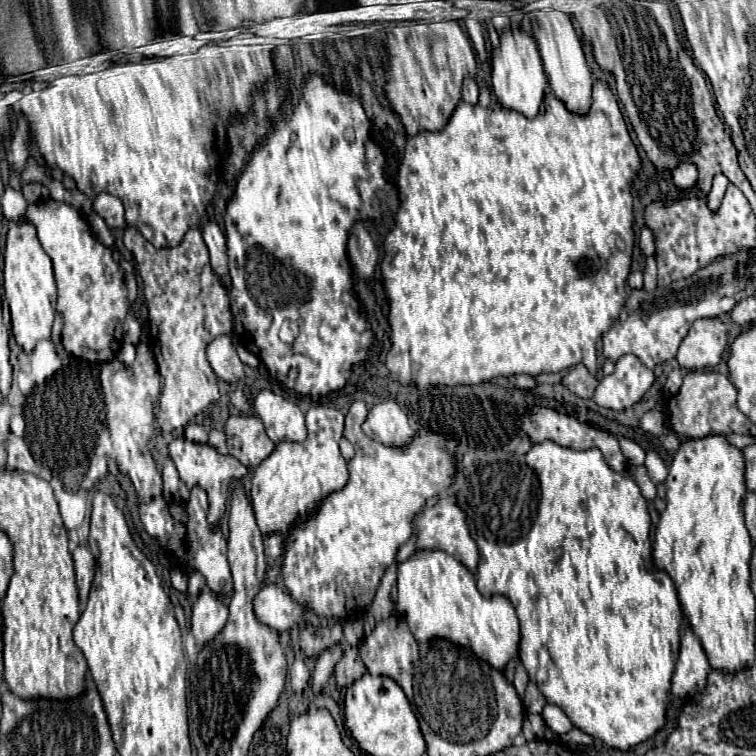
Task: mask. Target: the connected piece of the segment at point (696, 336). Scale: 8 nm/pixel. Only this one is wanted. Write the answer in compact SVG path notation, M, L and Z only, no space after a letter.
M699 319L691 325L687 337L681 341L677 361L681 367L705 369L715 367L727 347L727 325L719 319Z

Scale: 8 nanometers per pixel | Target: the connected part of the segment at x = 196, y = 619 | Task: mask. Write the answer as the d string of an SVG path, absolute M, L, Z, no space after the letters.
M203 587L193 603L191 613L191 633L195 637L195 645L203 647L207 641L211 641L223 629L227 617L229 609L223 605L223 601Z

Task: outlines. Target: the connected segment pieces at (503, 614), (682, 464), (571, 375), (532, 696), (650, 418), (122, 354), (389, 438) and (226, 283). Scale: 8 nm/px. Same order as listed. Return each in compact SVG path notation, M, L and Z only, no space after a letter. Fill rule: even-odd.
M421 549L415 551L407 561L397 565L397 611L418 642L428 642L435 638L447 639L471 649L479 659L485 659L495 669L505 669L509 659L517 657L519 619L511 601L507 601L507 597L503 595L493 595L489 599L483 597L475 587L473 573L443 551Z
M707 435L701 439L683 439L673 457L667 485L667 509L655 533L655 565L675 581L683 613L699 635L713 669L739 671L749 667L755 657L755 595L751 593L751 539L745 527L745 461L743 451L733 447L725 435Z
M575 365L575 367L571 367L569 373L563 377L563 385L565 385L571 393L589 399L589 397L593 397L593 391L595 391L595 387L597 387L597 379L589 375L589 371L587 371L585 365Z
M529 681L529 685L527 685L527 693L525 693L525 705L527 705L527 711L529 711L529 713L541 713L543 705L545 705L543 695L539 693L537 685L535 685L535 683L531 683L531 681Z
M651 409L651 411L643 413L643 415L641 415L641 419L639 419L639 427L641 427L643 431L653 433L653 435L673 433L673 431L665 425L665 417L663 417L663 413L661 413L661 411L657 411L657 409Z
M123 343L117 354L117 359L124 364L130 365L136 356L136 346L129 343Z
M393 399L379 401L369 409L363 431L375 441L389 447L405 445L415 435L413 427L407 421L407 415L401 413L401 407Z
M209 221L203 227L203 239L207 243L209 255L211 255L211 265L213 271L217 273L221 285L225 289L231 289L231 277L227 277L229 273L229 261L227 261L227 245L225 245L225 237L219 229L219 225L215 221Z

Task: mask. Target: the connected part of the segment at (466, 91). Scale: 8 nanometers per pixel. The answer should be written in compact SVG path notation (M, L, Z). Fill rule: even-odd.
M467 77L467 79L463 81L461 99L463 99L465 103L471 103L471 105L475 105L475 103L477 103L477 95L479 95L479 89L477 89L477 83L475 83L475 79L473 79L473 77Z

